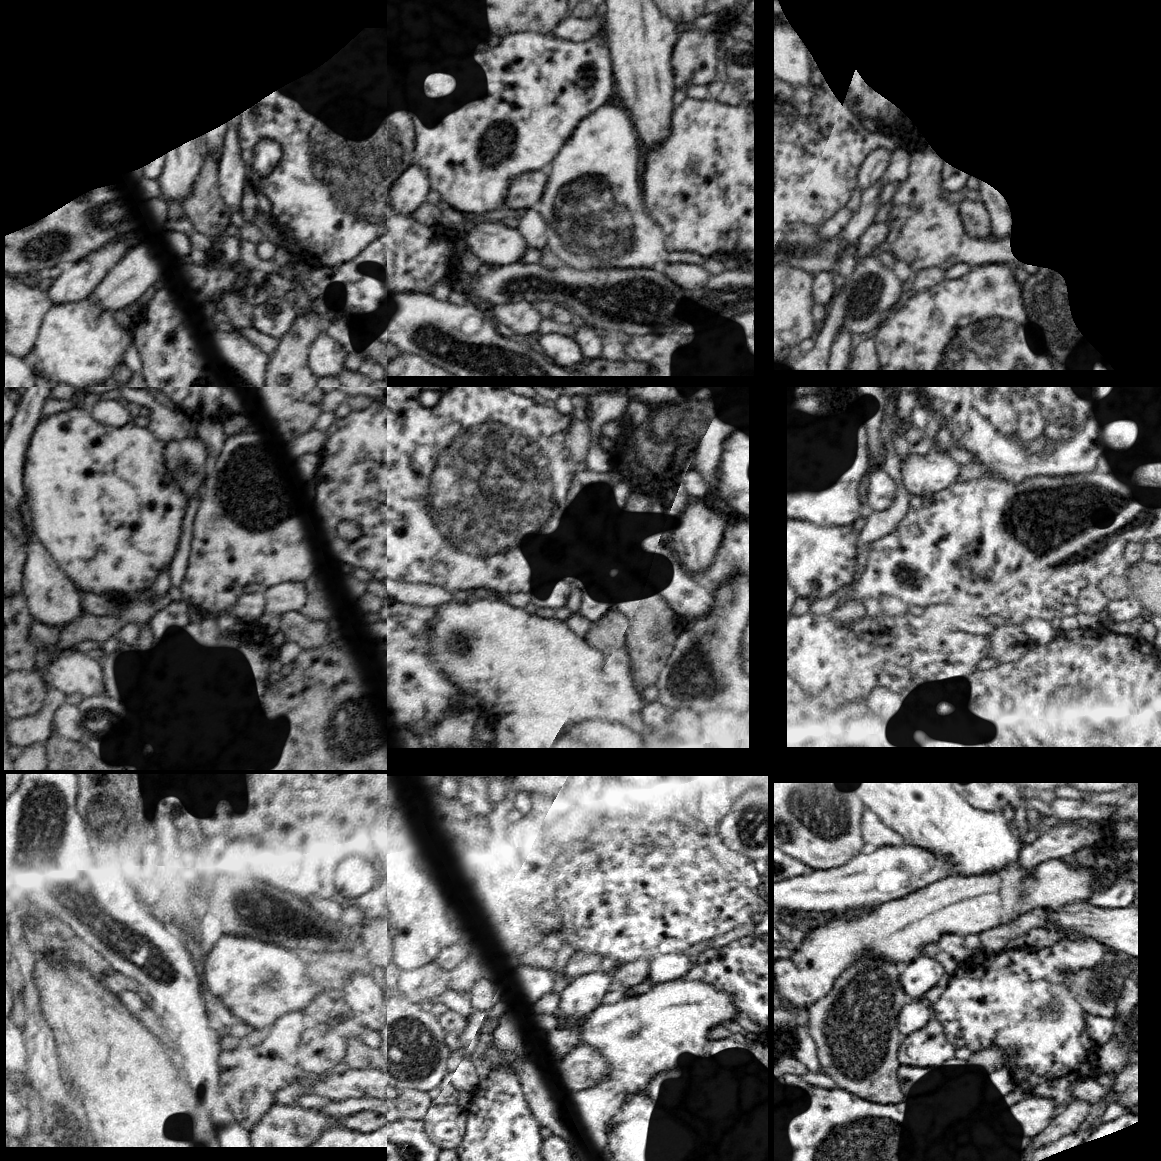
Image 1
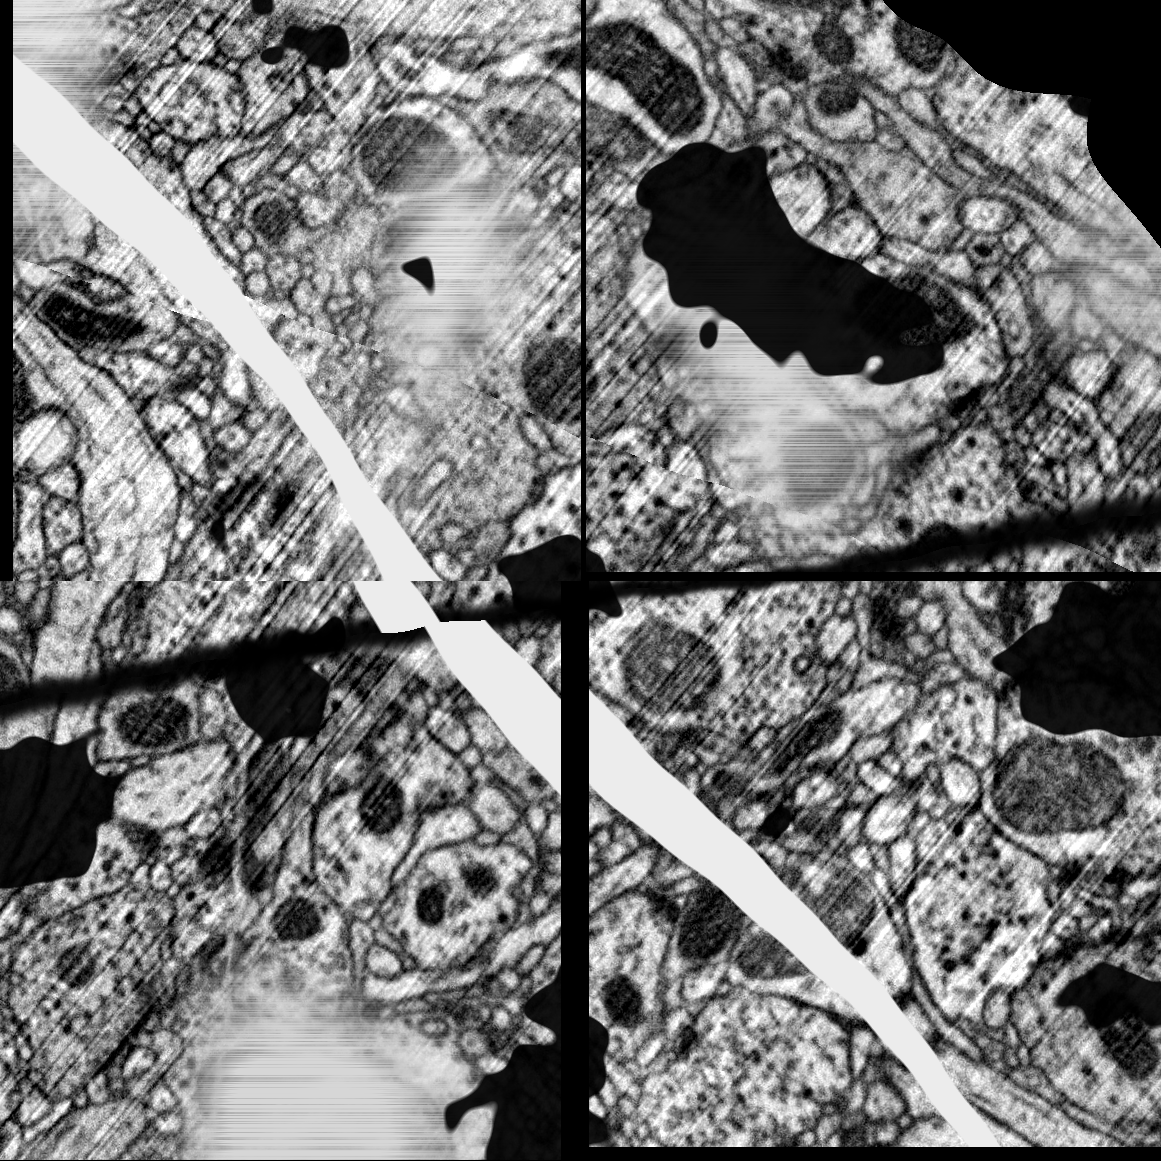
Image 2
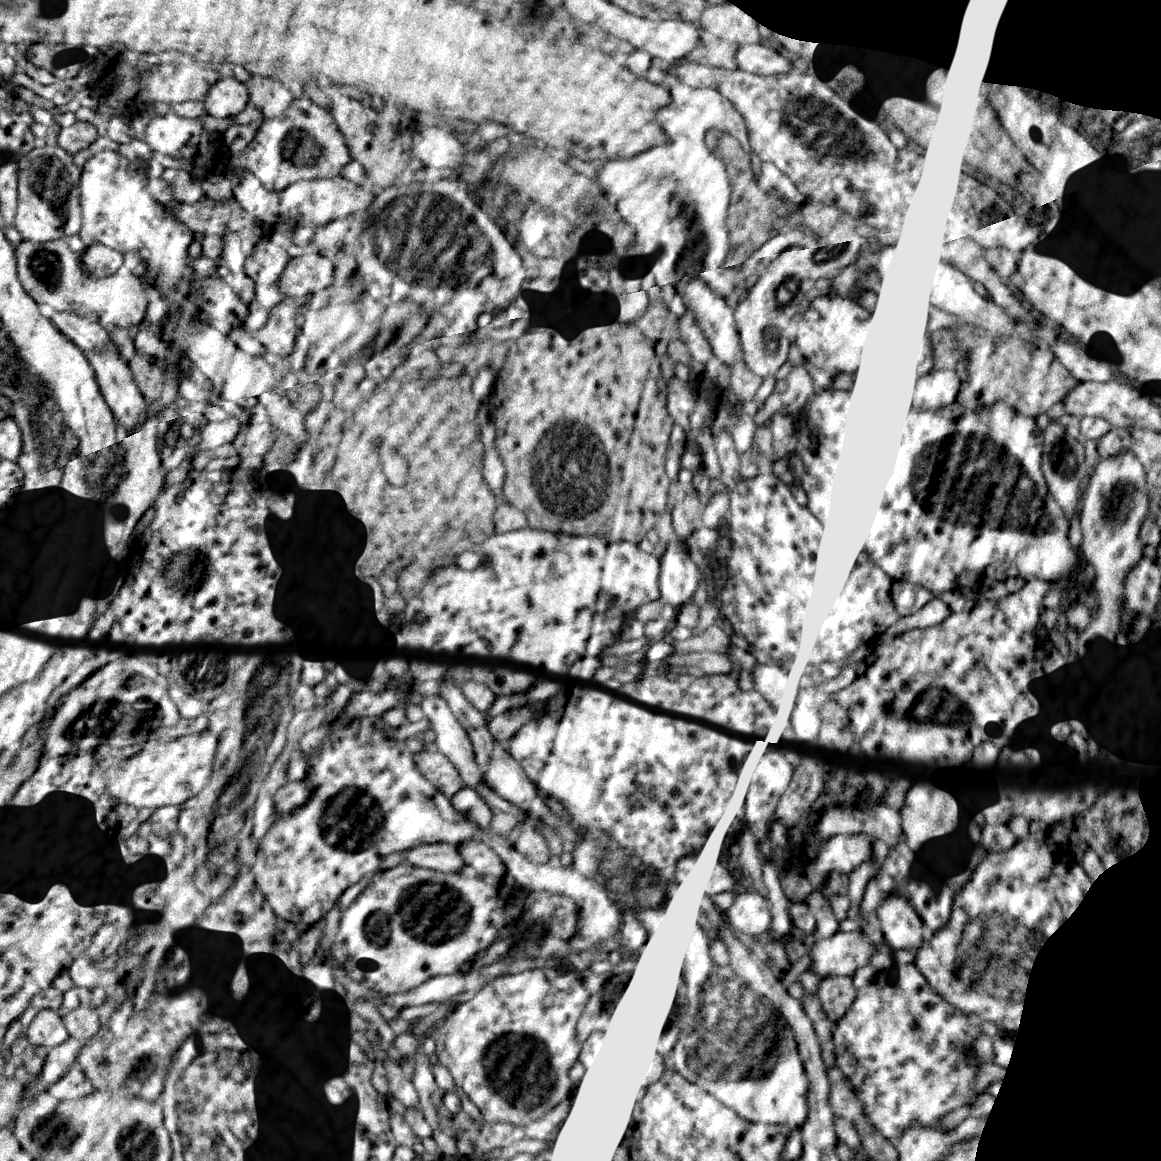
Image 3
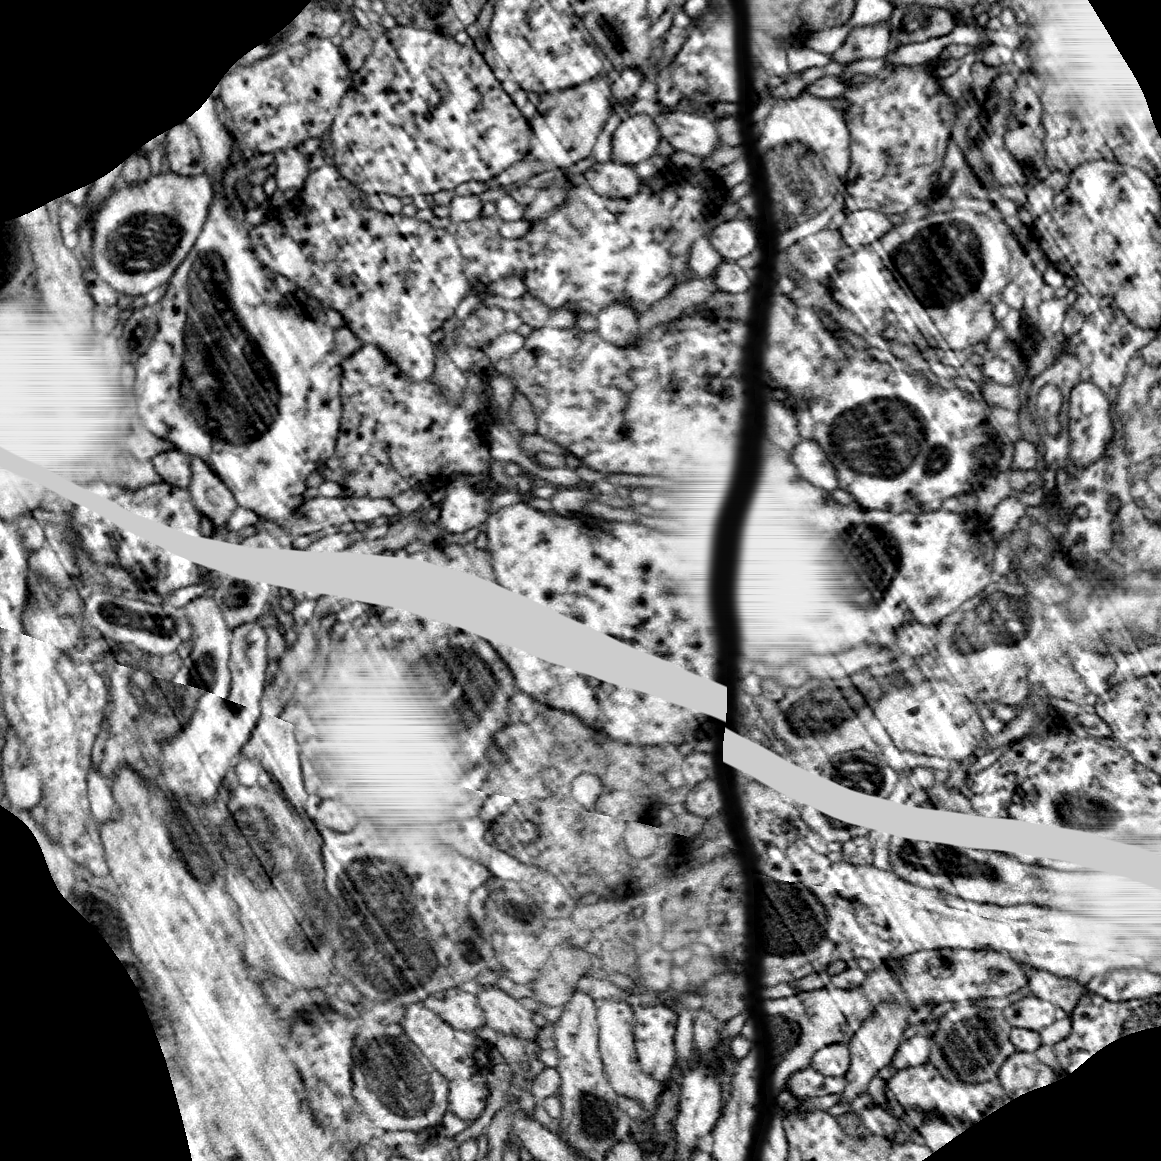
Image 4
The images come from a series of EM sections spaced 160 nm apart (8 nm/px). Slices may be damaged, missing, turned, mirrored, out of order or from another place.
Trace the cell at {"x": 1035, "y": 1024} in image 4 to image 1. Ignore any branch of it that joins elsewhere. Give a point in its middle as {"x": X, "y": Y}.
{"x": 922, "y": 975}

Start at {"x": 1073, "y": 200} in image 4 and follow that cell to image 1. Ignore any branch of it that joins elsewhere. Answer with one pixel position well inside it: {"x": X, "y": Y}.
{"x": 925, "y": 230}

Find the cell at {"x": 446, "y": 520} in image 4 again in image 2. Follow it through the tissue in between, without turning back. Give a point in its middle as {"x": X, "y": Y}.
{"x": 686, "y": 468}

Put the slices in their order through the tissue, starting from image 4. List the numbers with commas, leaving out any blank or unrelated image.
4, 3, 2, 1

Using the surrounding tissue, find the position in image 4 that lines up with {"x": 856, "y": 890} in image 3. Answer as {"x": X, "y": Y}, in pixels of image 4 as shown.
{"x": 652, "y": 172}

